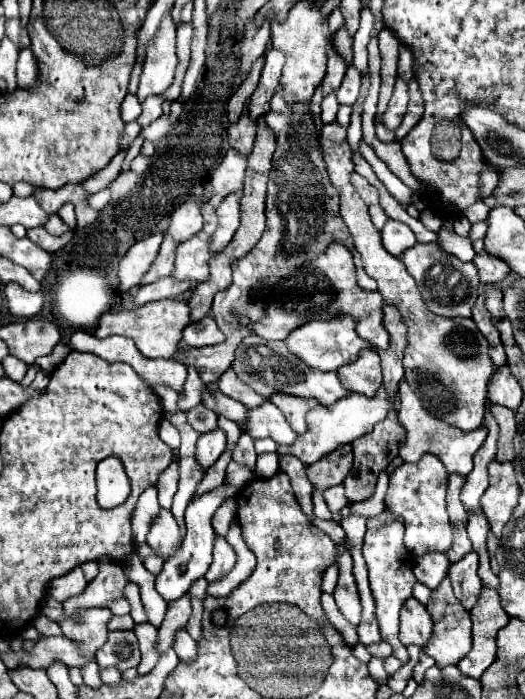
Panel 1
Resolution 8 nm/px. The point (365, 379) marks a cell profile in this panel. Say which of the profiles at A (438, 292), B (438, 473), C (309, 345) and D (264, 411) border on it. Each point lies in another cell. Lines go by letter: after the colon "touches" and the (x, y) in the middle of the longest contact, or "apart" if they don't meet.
A: apart
B: apart
C: touches (355, 359)
D: apart

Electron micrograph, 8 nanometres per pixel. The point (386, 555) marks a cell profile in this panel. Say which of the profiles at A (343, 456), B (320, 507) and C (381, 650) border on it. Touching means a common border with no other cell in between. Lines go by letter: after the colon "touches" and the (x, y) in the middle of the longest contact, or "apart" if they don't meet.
A: apart
B: apart
C: touches (389, 644)

